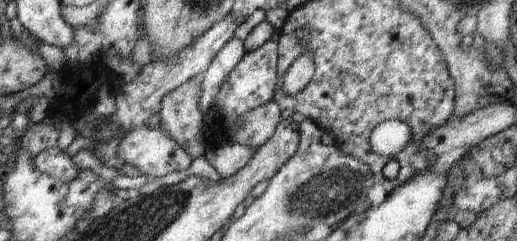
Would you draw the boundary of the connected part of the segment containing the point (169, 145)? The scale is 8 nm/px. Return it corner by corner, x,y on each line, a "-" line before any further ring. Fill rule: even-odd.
159,125
157,128
141,126
128,132
118,146
124,164
133,165
141,175
164,177
186,169
192,158

